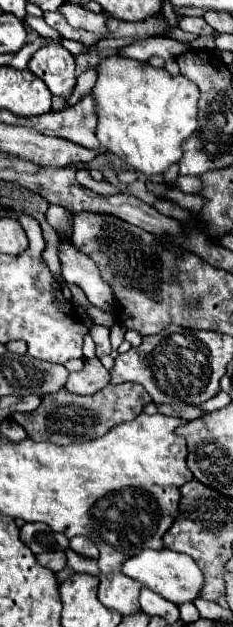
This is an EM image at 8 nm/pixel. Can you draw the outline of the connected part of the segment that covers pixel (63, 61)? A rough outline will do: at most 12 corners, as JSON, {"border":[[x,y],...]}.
{"border":[[58,41],[32,55],[28,69],[52,95],[72,95],[74,57]]}

